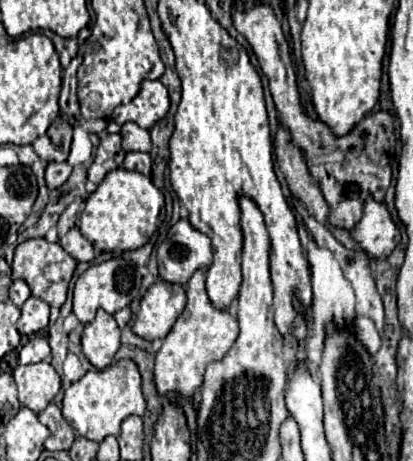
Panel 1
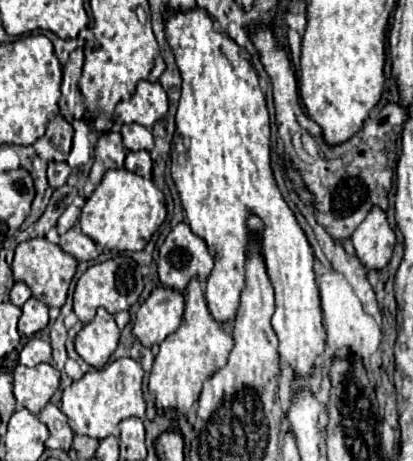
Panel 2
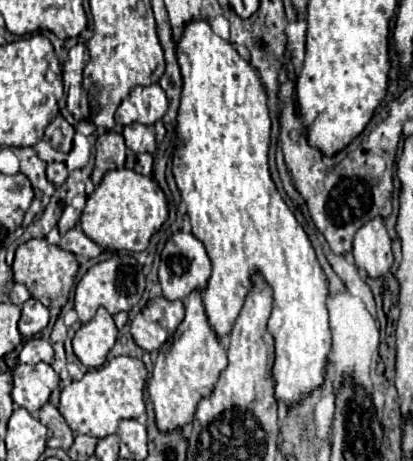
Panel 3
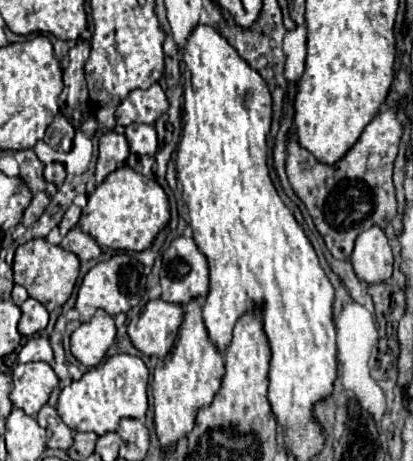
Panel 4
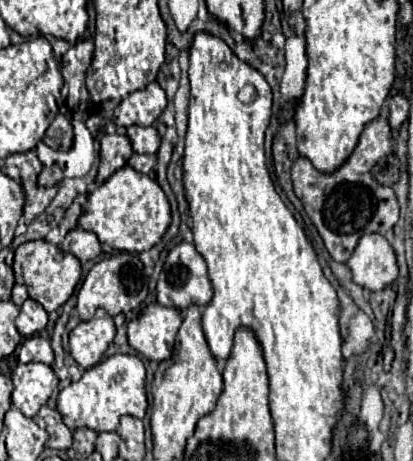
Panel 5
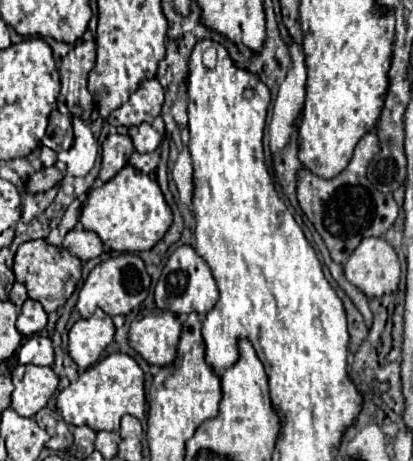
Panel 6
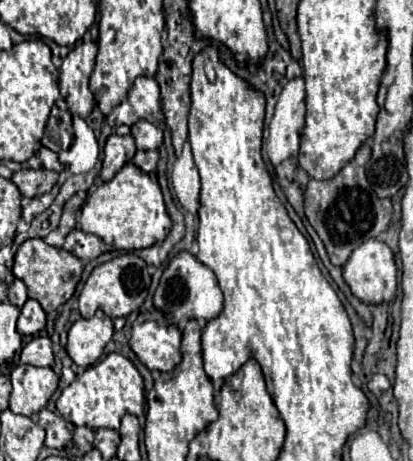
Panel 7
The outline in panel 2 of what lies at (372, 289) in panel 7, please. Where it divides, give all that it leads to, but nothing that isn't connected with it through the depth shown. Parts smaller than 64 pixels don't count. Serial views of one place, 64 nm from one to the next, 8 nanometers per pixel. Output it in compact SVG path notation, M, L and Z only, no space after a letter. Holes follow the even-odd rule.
M372 208L366 220L352 234L352 244L360 264L366 270L382 270L392 258L396 234L388 226L386 214L380 208Z

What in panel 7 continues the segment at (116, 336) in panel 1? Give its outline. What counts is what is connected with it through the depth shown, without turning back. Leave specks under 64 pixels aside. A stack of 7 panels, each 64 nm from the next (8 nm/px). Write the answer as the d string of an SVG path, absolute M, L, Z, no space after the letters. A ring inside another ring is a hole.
M98 310L92 318L80 318L68 330L66 350L78 366L92 366L104 352L104 346L112 340L112 320Z

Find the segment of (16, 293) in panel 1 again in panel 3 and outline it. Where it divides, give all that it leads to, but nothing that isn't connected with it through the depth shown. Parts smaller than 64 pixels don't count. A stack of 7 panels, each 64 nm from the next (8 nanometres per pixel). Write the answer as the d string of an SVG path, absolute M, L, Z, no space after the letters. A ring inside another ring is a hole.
M14 284L12 292L10 292L10 300L12 300L16 306L22 306L28 298L30 298L30 292L26 290L26 286L24 286L24 284Z

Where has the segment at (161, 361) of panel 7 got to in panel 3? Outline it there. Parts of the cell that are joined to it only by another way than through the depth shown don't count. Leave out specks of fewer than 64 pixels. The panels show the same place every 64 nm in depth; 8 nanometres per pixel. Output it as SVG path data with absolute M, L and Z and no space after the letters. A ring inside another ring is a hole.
M152 298L140 314L130 324L130 334L134 342L146 350L154 352L160 350L176 332L184 318L184 306L180 300L166 300L166 298Z

